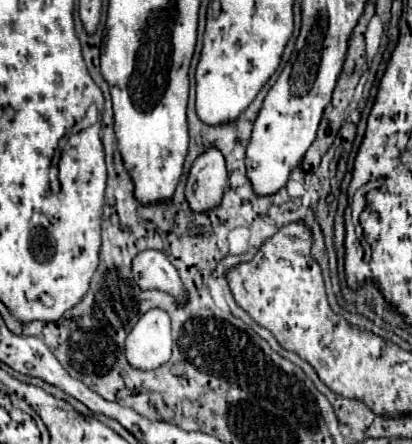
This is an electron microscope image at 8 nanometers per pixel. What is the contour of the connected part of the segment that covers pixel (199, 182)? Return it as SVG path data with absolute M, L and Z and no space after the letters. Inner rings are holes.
M208 148L192 164L186 182L186 202L194 212L208 212L222 202L228 186L224 156L216 148Z

